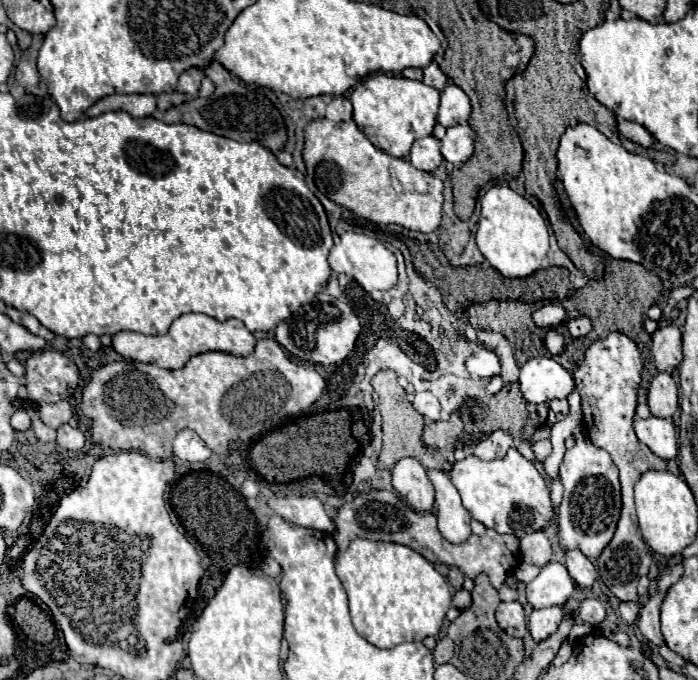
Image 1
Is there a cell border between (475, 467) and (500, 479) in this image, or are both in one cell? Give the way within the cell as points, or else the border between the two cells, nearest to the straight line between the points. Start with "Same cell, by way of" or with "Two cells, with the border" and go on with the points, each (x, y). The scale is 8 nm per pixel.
Same cell, by way of (486, 477)

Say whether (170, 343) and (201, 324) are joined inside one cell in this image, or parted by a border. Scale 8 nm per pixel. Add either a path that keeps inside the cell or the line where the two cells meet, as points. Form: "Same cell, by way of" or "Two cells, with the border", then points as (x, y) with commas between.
Same cell, by way of (178, 346), (179, 330)

